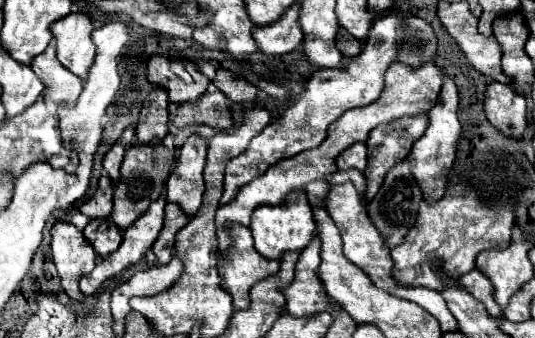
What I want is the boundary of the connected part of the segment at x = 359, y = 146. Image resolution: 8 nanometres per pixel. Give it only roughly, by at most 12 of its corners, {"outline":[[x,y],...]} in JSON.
{"outline":[[363,142],[349,146],[337,158],[339,170],[365,170],[367,148]]}

